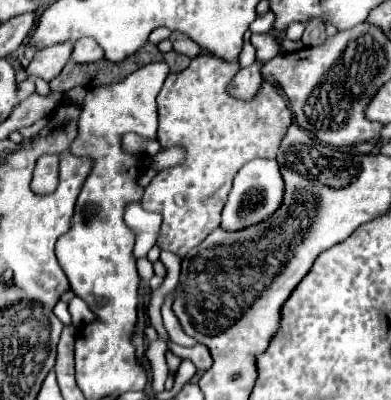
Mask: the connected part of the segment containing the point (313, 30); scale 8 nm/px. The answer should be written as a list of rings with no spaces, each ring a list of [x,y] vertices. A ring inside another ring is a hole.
[[[311,18],[305,22],[305,32],[303,32],[303,44],[305,46],[317,46],[325,42],[325,26],[321,18]]]

